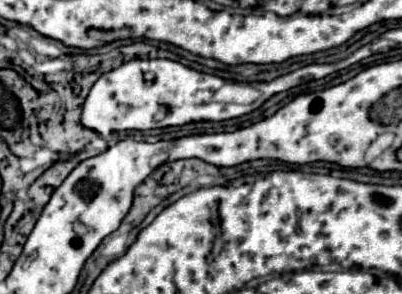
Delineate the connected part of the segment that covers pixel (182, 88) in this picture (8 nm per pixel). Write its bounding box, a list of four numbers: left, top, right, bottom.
[82,59,258,135]

